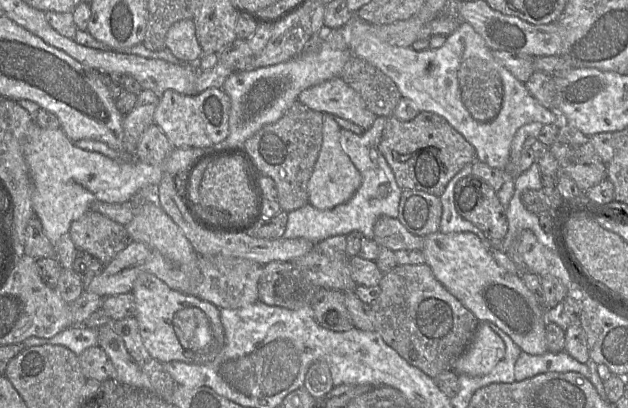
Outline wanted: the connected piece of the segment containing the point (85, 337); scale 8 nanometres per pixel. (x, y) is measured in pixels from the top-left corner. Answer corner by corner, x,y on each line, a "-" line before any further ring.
72,325
52,338
30,337
22,343
26,348
46,344
62,345
80,356
87,348
98,345
98,329

